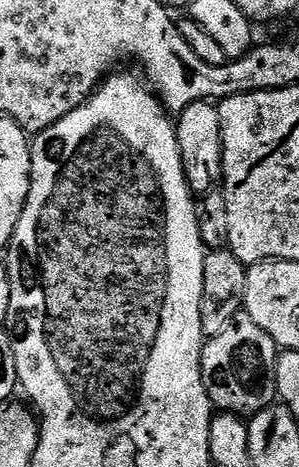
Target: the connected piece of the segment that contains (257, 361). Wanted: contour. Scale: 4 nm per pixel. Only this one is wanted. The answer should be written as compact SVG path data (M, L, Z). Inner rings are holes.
M241 311L237 319L223 330L223 334L210 336L204 341L201 350L201 373L203 386L209 395L209 401L218 413L229 412L233 416L252 418L264 408L274 407L277 400L277 357L279 349L261 327L250 318L249 313Z

